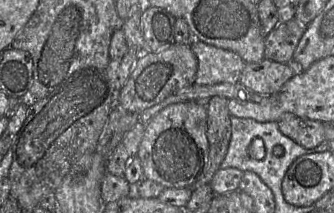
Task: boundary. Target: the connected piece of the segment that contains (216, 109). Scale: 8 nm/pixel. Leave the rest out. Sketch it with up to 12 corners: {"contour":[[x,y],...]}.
{"contour":[[228,99],[207,105],[209,159],[196,186],[210,184],[231,140]]}

